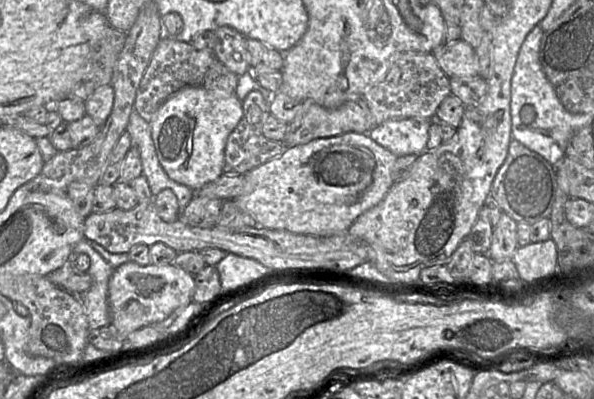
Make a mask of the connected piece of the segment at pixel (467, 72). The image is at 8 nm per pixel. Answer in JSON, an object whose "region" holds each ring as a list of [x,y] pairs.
{"region":[[[461,39],[451,43],[443,43],[433,51],[433,54],[438,65],[449,79],[479,75],[475,49]]]}

